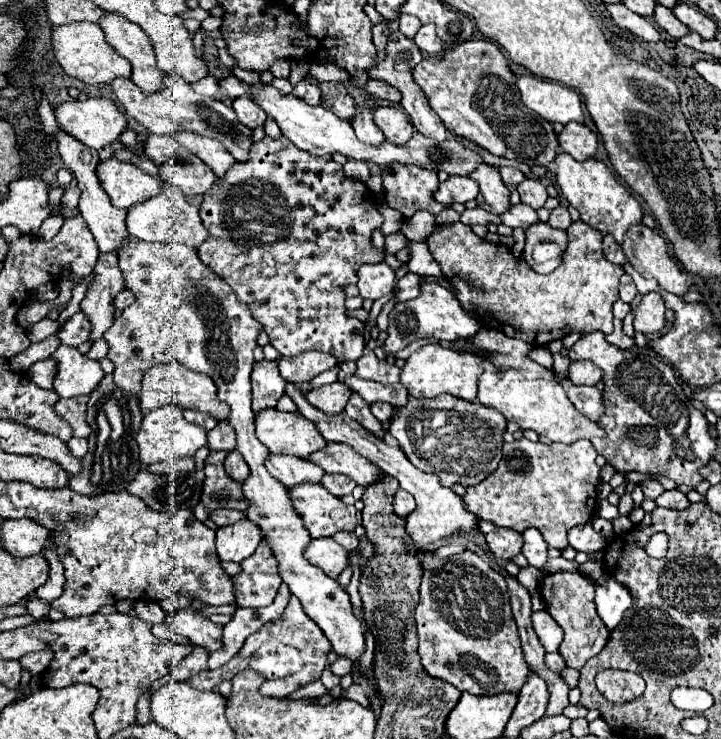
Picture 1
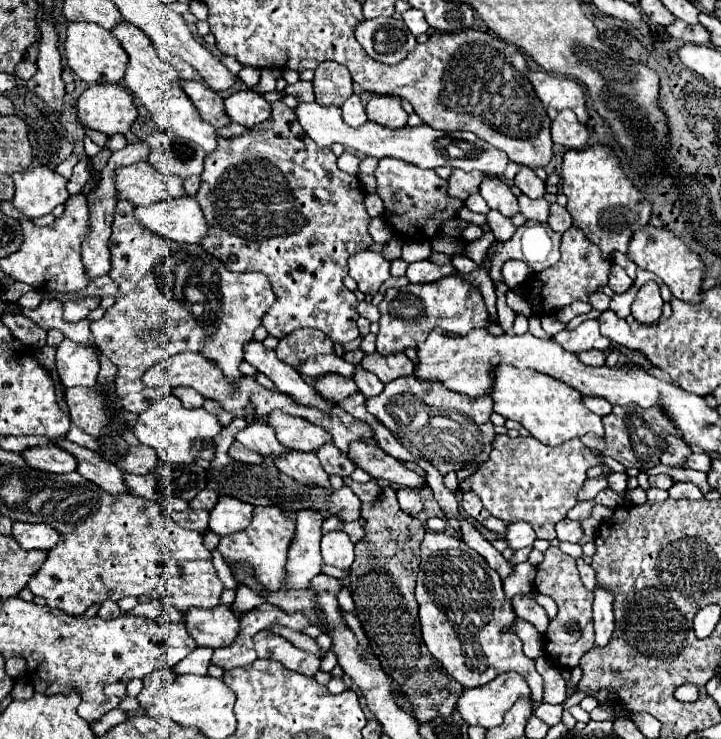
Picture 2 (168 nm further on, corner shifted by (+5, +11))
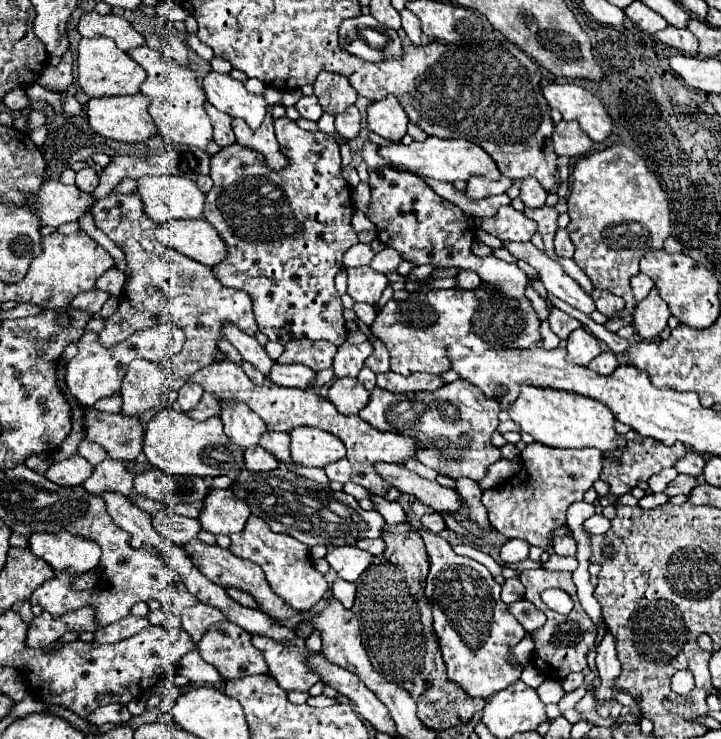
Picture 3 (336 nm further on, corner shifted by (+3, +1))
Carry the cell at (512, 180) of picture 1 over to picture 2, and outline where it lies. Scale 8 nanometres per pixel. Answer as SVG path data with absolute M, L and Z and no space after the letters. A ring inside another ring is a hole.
M298 103L294 107L294 113L296 113L296 119L302 125L304 133L318 147L330 147L332 143L340 143L346 149L352 149L352 151L368 155L368 157L376 157L376 159L394 157L394 159L402 159L406 163L418 165L422 169L436 169L436 167L448 165L448 167L456 167L456 169L464 169L464 171L478 169L478 171L492 173L498 177L502 177L502 173L510 161L502 151L498 151L496 147L492 147L490 143L482 141L478 135L468 133L468 131L446 133L446 131L436 131L428 125L388 129L388 127L372 123L372 121L354 129L344 123L340 107L322 106L318 103Z

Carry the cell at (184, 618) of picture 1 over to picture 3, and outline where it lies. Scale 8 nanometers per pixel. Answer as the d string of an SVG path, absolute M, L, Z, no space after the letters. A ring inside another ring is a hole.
M222 621L214 627L210 627L210 631L202 637L202 641L198 643L198 651L202 655L202 659L210 665L214 665L218 669L218 673L230 681L230 679L240 679L240 677L248 677L248 675L262 675L268 673L266 661L260 655L260 651L250 643L250 633L244 631L242 627L230 623L230 621Z

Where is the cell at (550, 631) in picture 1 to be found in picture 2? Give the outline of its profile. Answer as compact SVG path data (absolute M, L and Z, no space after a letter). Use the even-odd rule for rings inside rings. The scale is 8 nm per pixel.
M518 595L518 597L514 597L512 605L514 605L514 613L516 613L518 617L530 621L530 623L538 629L540 635L546 633L550 619L548 619L546 611L544 611L538 603L534 603L532 599L528 599L526 595Z

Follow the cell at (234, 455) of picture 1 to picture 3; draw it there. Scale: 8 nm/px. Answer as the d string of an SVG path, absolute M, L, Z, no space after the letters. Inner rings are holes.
M260 445L248 447L244 451L244 459L246 459L246 469L250 471L270 471L280 465L280 461Z

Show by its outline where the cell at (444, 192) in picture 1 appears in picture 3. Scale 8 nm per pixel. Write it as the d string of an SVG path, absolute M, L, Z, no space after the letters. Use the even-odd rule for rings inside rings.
M470 177L466 193L472 195L472 199L484 199L484 197L490 197L490 195L506 193L512 187L512 183L514 181L508 179L508 177L502 177L498 181L492 181L492 179L486 179L486 177Z

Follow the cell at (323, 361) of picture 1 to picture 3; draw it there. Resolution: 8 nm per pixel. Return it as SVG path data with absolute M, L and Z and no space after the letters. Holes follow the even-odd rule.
M298 339L294 343L286 343L284 353L278 357L276 363L290 365L290 363L302 363L310 367L312 371L322 371L332 367L336 355L336 347L326 341L310 343L310 339Z

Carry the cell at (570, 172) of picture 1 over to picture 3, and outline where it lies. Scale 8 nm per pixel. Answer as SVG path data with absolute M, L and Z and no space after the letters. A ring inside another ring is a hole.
M614 145L614 147L602 149L598 153L580 157L576 161L574 171L572 171L572 187L570 187L568 203L570 203L568 233L576 245L576 253L574 253L576 265L590 277L590 281L596 289L606 289L612 295L622 297L628 303L626 309L622 311L622 315L626 315L634 307L630 279L634 275L638 275L640 259L646 255L646 251L662 249L664 241L672 233L670 209L668 209L664 189L660 187L658 179L648 171L644 159L638 153L634 153L632 149L628 149L624 145Z

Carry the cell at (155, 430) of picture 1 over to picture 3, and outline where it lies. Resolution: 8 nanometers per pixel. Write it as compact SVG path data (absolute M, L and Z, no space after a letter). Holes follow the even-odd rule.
M164 409L160 411L146 427L144 435L144 455L152 467L158 467L177 477L198 476L218 477L228 475L236 477L244 469L244 449L228 441L222 431L222 419L210 417L206 421L194 421L182 411Z

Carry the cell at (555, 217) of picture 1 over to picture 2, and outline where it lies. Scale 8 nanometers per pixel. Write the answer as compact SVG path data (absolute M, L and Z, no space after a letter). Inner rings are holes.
M552 203L550 205L550 217L548 217L548 225L560 233L564 233L570 225L572 225L572 217L568 213L566 207L558 205L558 203Z

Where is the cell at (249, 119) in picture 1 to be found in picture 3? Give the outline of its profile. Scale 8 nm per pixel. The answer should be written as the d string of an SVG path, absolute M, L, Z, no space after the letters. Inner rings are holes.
M270 115L264 119L262 127L258 127L258 129L250 129L246 123L242 123L242 119L234 119L232 127L234 127L234 133L236 133L236 143L240 143L240 145L244 145L252 151L258 151L264 157L266 167L270 171L272 169L280 171L282 167L288 165L288 159L284 157L278 141L276 141L274 123L272 123Z

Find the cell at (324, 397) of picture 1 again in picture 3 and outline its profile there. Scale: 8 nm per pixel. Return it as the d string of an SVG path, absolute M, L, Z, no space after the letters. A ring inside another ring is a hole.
M352 377L334 379L328 389L328 397L342 415L356 415L370 401L370 393L364 389L364 385Z

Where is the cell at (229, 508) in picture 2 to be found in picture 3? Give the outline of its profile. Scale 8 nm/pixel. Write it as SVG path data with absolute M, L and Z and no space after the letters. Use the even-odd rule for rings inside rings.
M210 489L204 497L204 507L198 517L204 531L214 535L232 535L242 531L250 509L242 499L236 499L230 489Z

